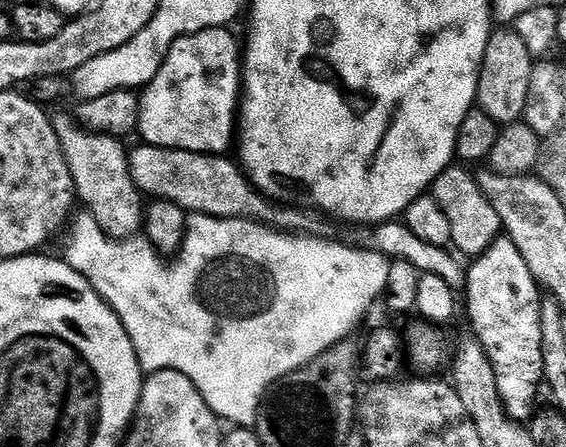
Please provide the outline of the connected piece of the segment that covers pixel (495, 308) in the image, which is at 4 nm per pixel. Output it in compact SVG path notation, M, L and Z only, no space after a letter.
M499 237L484 254L478 256L466 270L467 309L471 317L472 330L484 346L496 373L498 398L508 416L515 422L526 422L535 405L539 385L544 382L542 357L542 313L543 302L540 288L532 275L532 266L523 259L520 246L508 237Z

